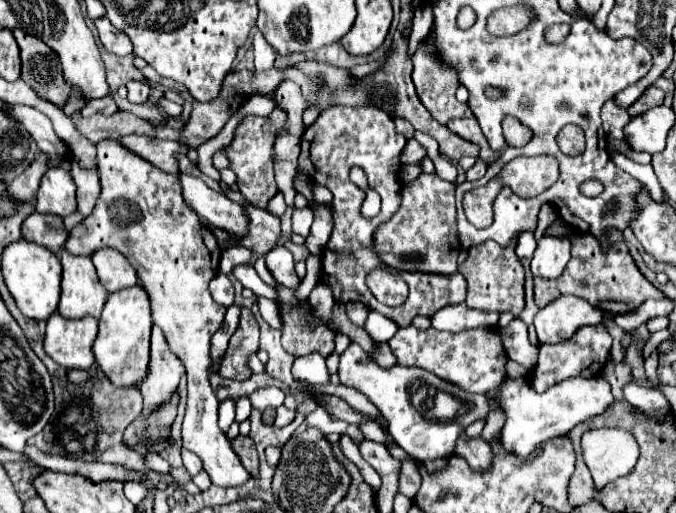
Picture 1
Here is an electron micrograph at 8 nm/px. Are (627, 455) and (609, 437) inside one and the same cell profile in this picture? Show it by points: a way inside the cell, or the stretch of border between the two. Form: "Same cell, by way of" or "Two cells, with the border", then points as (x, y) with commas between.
Same cell, by way of (618, 446)

